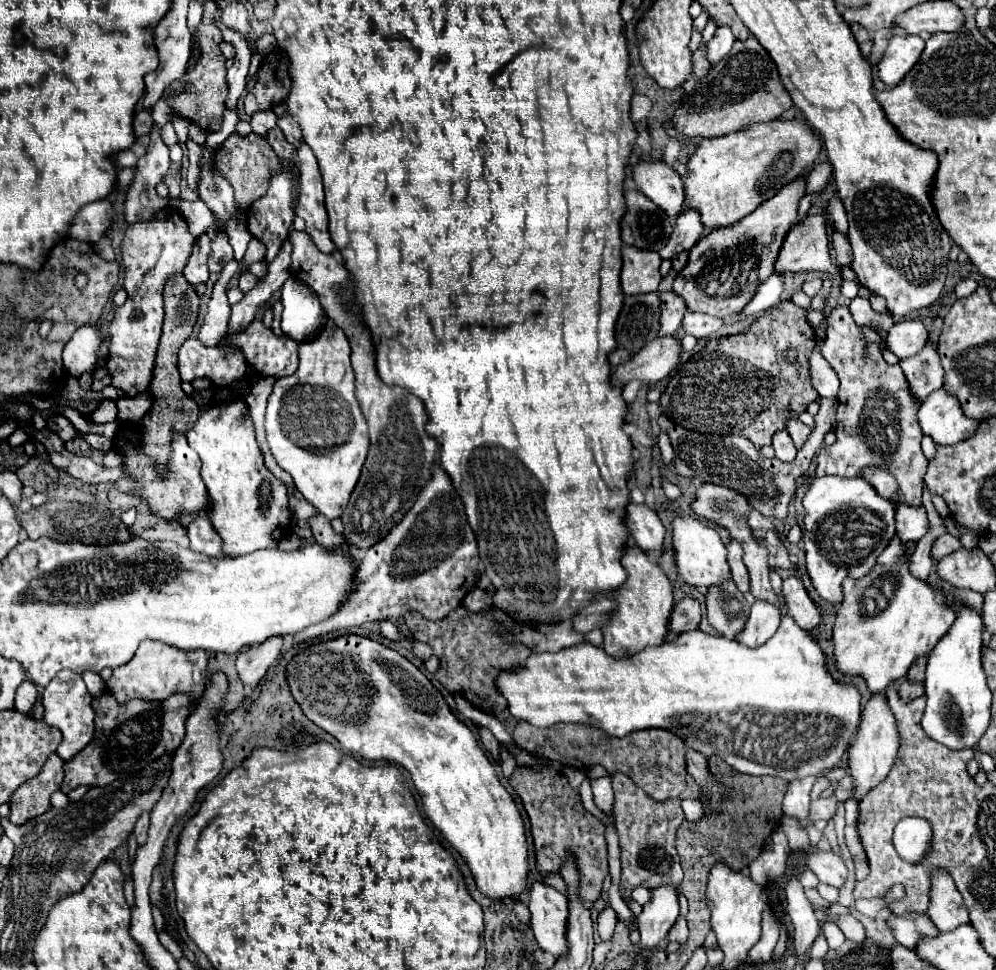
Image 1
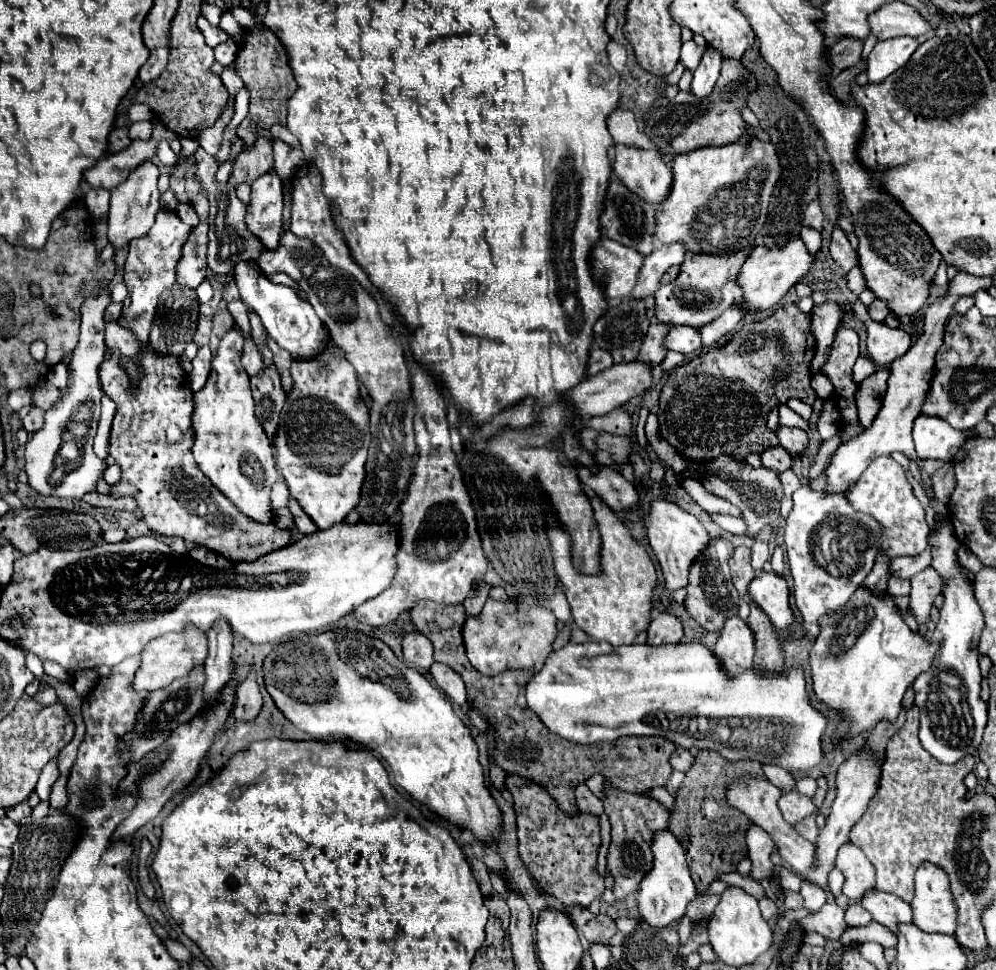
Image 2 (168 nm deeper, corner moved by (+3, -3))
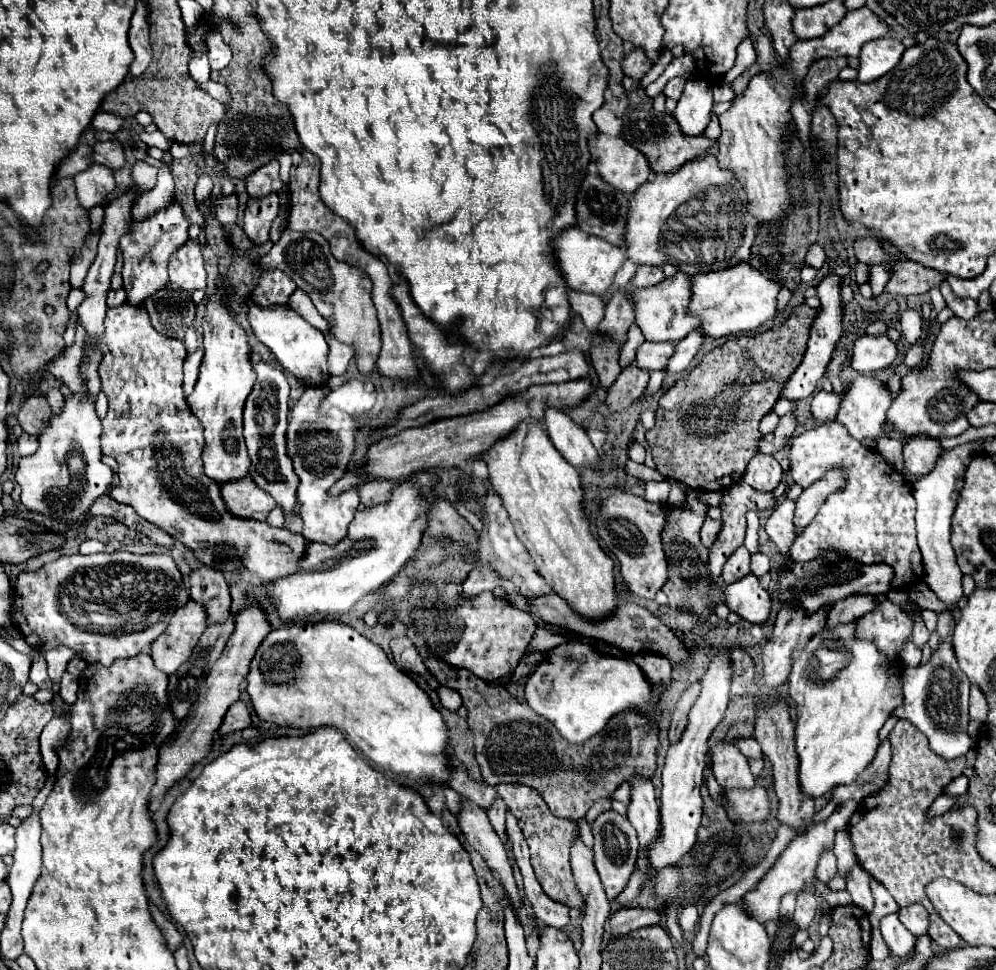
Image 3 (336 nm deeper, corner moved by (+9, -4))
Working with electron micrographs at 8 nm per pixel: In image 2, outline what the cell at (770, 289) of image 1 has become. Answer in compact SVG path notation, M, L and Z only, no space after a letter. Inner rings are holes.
M733 305L733 307L727 309L721 317L717 317L717 319L711 321L709 325L701 327L703 347L709 347L709 345L713 345L715 341L719 341L721 337L725 337L727 333L731 333L745 315L747 315L747 313L743 313L743 309L739 309L739 305Z

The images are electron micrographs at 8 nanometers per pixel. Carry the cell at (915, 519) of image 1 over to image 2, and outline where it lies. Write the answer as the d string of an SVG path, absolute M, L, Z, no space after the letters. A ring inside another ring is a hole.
M883 553L877 555L877 561L873 565L873 571L863 581L863 585L867 585L869 591L873 591L873 593L885 593L887 579L889 579L889 569L887 569L889 563L891 563L889 557L883 557Z

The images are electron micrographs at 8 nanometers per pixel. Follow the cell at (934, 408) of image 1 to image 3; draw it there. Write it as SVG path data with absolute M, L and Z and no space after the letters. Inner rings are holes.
M913 438L909 444L903 446L903 476L909 482L915 482L919 476L925 476L933 468L941 452L943 448L937 444L935 438Z

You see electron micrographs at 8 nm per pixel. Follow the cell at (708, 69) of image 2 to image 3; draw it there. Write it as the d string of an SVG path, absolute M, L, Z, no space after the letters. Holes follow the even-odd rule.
M689 78L683 96L679 98L677 108L673 112L681 134L701 136L711 120L711 104L713 104L711 84L707 84L705 80Z

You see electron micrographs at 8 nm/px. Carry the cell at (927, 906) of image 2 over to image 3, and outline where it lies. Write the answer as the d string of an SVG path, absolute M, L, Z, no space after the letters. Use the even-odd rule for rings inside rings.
M911 904L905 908L899 908L897 912L901 924L913 934L913 936L921 936L927 932L929 920L927 920L927 910L921 904Z

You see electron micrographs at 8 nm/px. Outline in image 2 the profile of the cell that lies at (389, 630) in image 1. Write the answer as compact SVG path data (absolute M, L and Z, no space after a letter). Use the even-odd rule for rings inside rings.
M407 633L403 637L403 657L417 669L429 669L433 663L433 645L423 633Z

